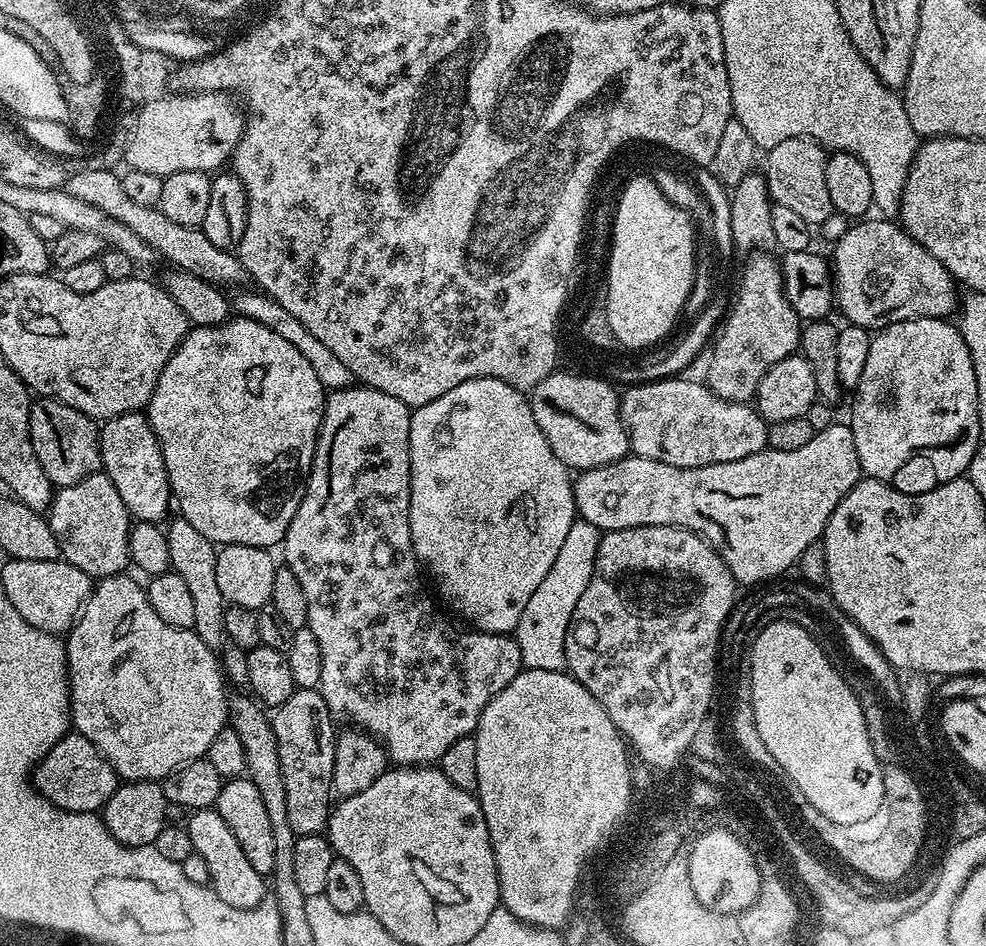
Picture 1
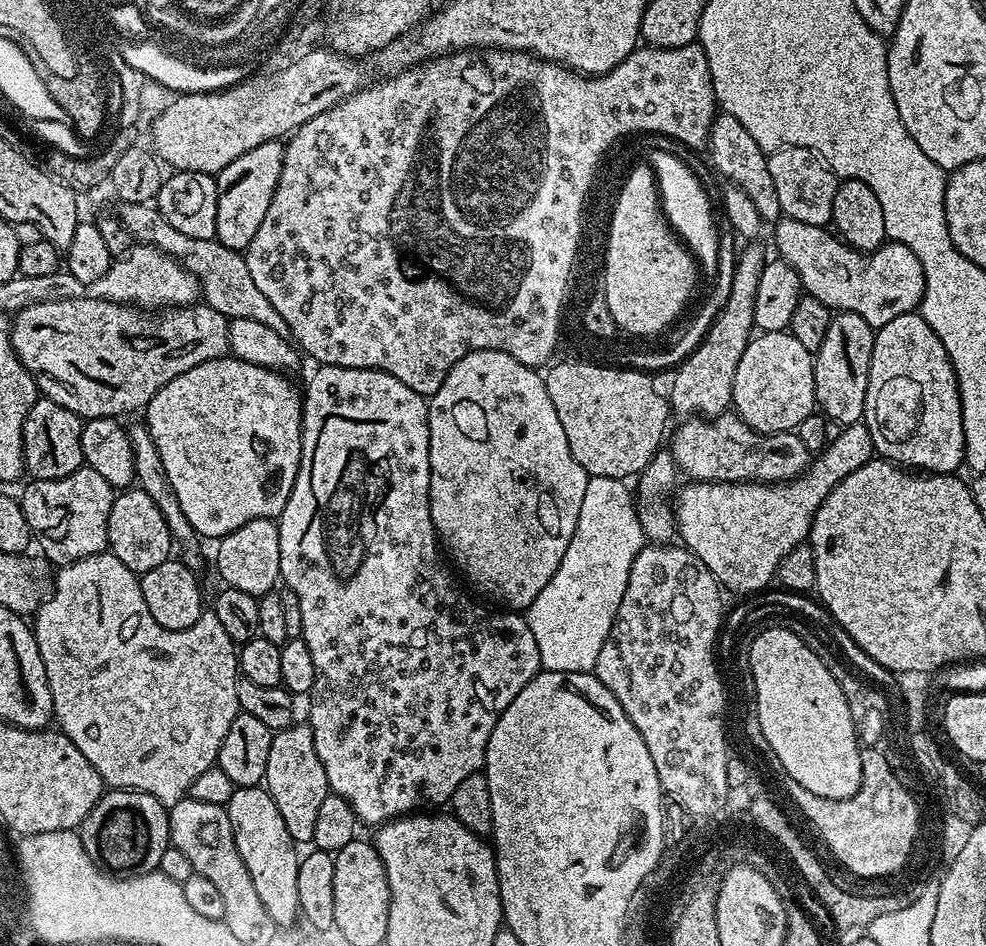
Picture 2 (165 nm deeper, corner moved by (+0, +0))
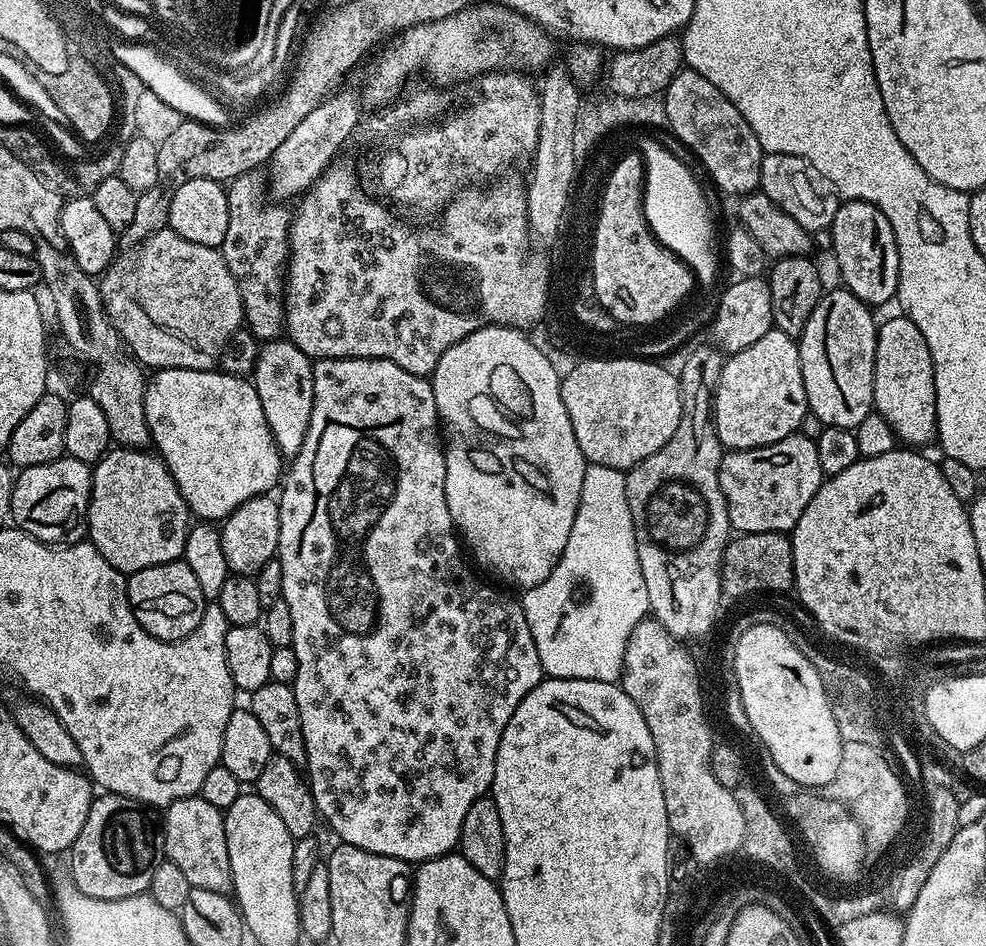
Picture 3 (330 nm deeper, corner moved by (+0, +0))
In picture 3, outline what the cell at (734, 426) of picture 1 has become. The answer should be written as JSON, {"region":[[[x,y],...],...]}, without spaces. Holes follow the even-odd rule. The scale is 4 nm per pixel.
{"region":[[[799,434],[782,438],[761,448],[728,450],[720,457],[720,485],[728,500],[728,522],[733,533],[783,532],[791,533],[792,527],[802,518],[802,510],[810,506],[810,498],[820,489],[826,475],[819,465],[817,441]]]}

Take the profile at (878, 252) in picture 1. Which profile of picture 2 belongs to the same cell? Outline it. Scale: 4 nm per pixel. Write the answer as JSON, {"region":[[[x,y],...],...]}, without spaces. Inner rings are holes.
{"region":[[[781,218],[775,221],[776,252],[779,259],[787,262],[798,274],[803,291],[824,303],[828,309],[858,314],[866,318],[873,330],[886,326],[898,314],[906,314],[919,309],[920,299],[924,296],[924,271],[914,253],[901,244],[885,242],[873,252],[862,253],[844,243],[843,240],[826,234],[824,228],[810,226],[806,222]]]}

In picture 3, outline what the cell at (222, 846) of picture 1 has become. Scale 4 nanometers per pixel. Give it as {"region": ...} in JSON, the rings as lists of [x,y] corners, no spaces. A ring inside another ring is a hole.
{"region":[[[198,794],[187,796],[167,805],[165,816],[162,816],[164,833],[164,856],[190,882],[192,888],[214,890],[227,893],[232,886],[230,874],[230,850],[226,850],[226,826],[223,811]]]}

